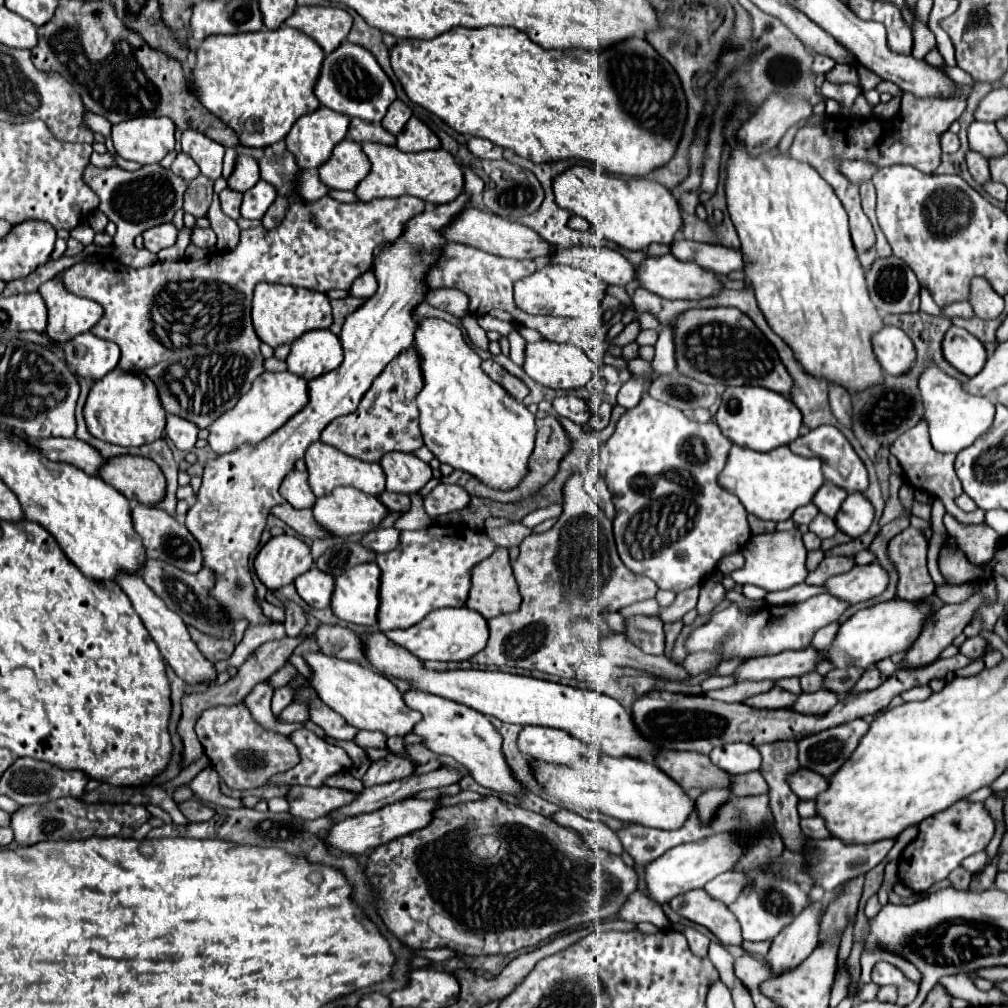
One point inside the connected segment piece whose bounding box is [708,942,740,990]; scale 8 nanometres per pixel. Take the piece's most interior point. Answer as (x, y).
(721, 958)

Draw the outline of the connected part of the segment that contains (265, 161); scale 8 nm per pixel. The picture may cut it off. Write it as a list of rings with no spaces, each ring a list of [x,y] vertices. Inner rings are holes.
[[[266,148],[264,156],[258,160],[258,164],[260,164],[262,180],[276,186],[280,196],[290,196],[290,198],[298,200],[294,196],[294,178],[300,172],[300,168],[296,166],[296,160],[288,152],[284,152],[282,156],[276,156],[276,154],[272,154],[270,148]]]

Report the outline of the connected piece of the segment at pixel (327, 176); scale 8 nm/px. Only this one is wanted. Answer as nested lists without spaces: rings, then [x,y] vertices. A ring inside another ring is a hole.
[[[344,138],[334,150],[328,162],[318,168],[320,180],[328,188],[354,190],[360,180],[370,172],[370,160],[362,152],[360,144],[352,138]]]

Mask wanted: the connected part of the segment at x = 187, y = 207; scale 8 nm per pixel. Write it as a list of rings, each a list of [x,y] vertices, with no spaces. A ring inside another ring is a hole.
[[[198,176],[188,184],[184,194],[184,212],[192,214],[194,218],[204,218],[212,204],[212,180],[206,176]]]

